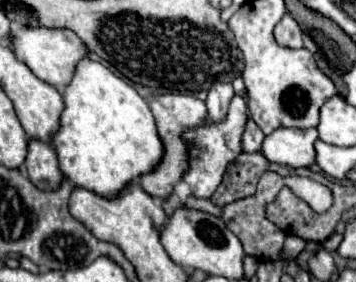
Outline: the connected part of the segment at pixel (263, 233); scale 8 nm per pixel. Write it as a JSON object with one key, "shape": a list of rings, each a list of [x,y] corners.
{"shape":[[[265,172],[259,180],[259,186],[257,186],[257,192],[249,198],[243,198],[243,200],[235,200],[231,204],[227,204],[223,208],[223,222],[227,224],[227,228],[241,240],[243,244],[243,250],[247,256],[253,256],[253,258],[261,258],[261,260],[279,260],[281,254],[283,254],[283,242],[285,242],[285,234],[267,218],[265,214],[265,206],[279,194],[279,190],[285,186],[285,178],[275,174],[275,172]]]}

